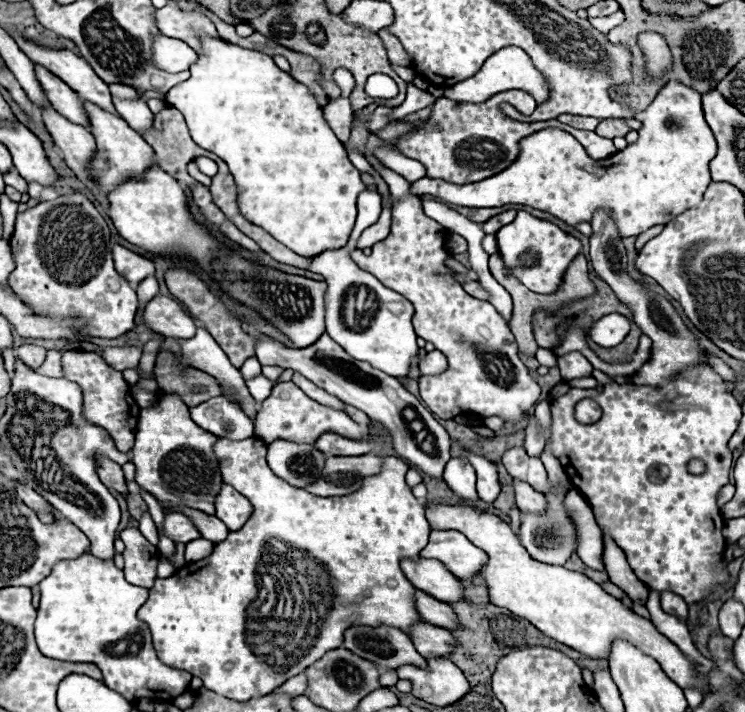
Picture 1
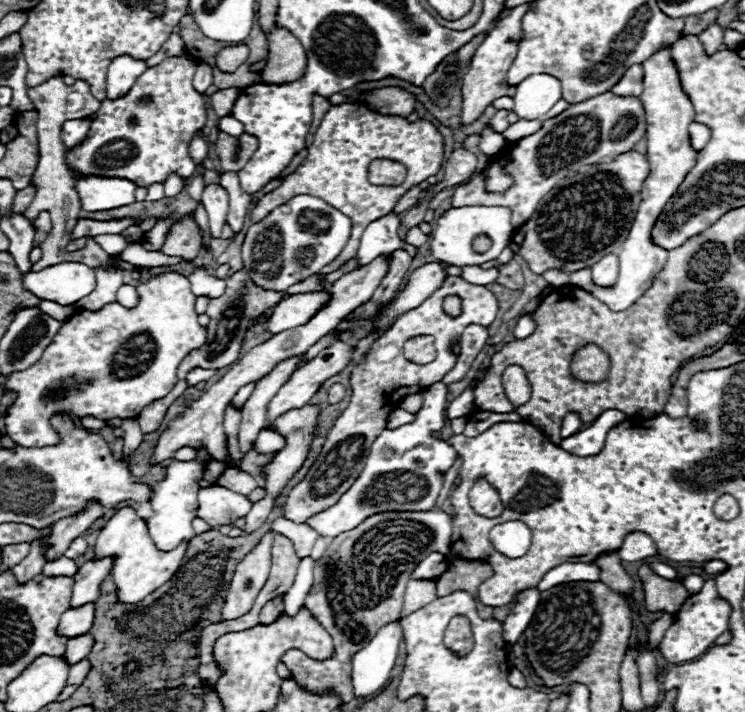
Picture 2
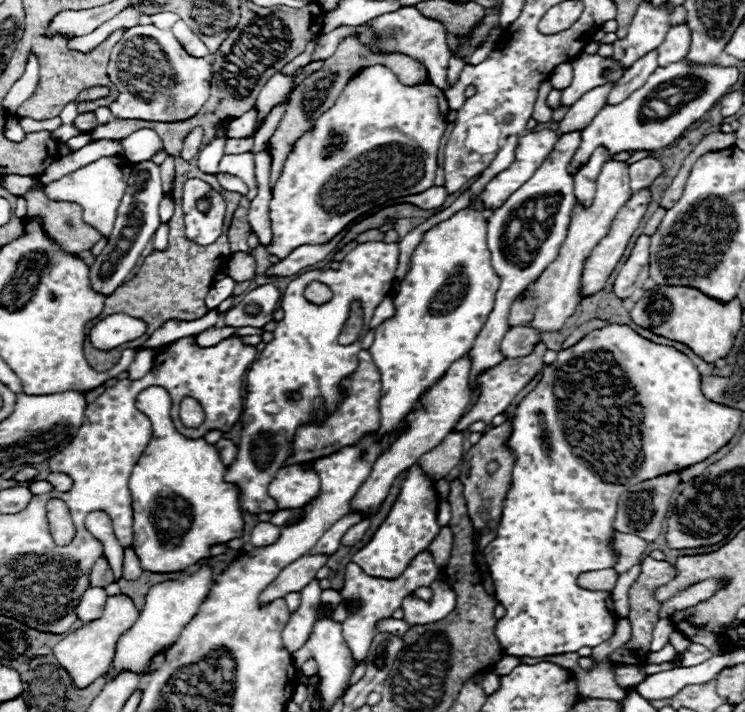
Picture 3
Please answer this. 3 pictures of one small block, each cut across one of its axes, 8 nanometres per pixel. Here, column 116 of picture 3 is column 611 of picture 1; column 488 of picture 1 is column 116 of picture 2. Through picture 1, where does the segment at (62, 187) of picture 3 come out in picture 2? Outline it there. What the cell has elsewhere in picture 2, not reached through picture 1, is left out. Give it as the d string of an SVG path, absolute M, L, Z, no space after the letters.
M74 174L74 188L82 200L82 208L88 212L102 212L132 204L132 182L126 178L104 176L78 176Z

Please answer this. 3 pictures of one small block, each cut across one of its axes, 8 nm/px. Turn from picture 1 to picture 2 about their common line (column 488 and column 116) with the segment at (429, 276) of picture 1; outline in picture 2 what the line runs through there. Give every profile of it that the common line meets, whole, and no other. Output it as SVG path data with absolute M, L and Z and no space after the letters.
M176 272L152 276L140 282L136 286L136 292L140 302L132 310L120 304L108 304L100 312L82 310L74 314L64 322L58 336L54 336L42 358L32 368L14 372L6 380L4 392L16 392L16 400L6 408L4 428L16 444L22 444L26 448L44 448L58 444L60 434L50 424L50 418L56 412L64 412L74 420L80 420L84 416L94 416L98 420L112 420L116 416L136 418L144 406L160 400L174 388L174 384L178 382L178 364L190 350L200 348L200 344L206 342L206 330L198 324L198 314L194 310L196 296L190 290L190 282Z

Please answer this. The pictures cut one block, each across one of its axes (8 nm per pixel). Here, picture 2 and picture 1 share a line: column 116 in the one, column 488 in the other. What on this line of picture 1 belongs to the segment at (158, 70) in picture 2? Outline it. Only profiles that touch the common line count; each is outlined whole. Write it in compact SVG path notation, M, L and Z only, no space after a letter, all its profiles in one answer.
M522 90L500 92L500 94L496 94L484 102L478 102L478 104L454 102L450 98L440 98L440 100L436 100L434 112L428 122L420 124L418 128L394 122L394 124L388 124L386 128L382 128L378 132L378 136L382 140L398 146L404 156L422 162L426 166L426 176L448 180L454 184L472 184L472 182L480 182L488 176L494 176L496 172L502 172L504 168L508 168L508 164L512 164L512 160L516 160L516 156L520 152L520 140L538 132L538 130L544 130L544 128L566 130L584 146L588 156L592 156L594 160L612 156L616 152L612 140L602 138L596 132L572 128L568 124L558 122L556 118L552 118L548 122L532 122L532 124L506 118L498 110L498 104L502 104L502 102L510 102L518 112L524 112L524 114L532 112L532 108L534 108L534 98Z

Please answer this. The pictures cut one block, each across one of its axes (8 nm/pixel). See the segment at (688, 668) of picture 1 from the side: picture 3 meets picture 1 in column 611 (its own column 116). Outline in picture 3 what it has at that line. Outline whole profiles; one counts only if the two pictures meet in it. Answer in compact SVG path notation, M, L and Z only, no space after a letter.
M126 594L108 596L104 614L98 620L86 622L82 628L66 634L54 646L54 656L58 658L58 664L62 668L66 668L66 672L70 672L70 678L74 680L74 684L78 684L78 688L92 684L98 676L102 676L110 668L114 654L116 654L118 638L128 632L128 628L136 622L136 618L138 618L138 608L130 596L126 596Z

